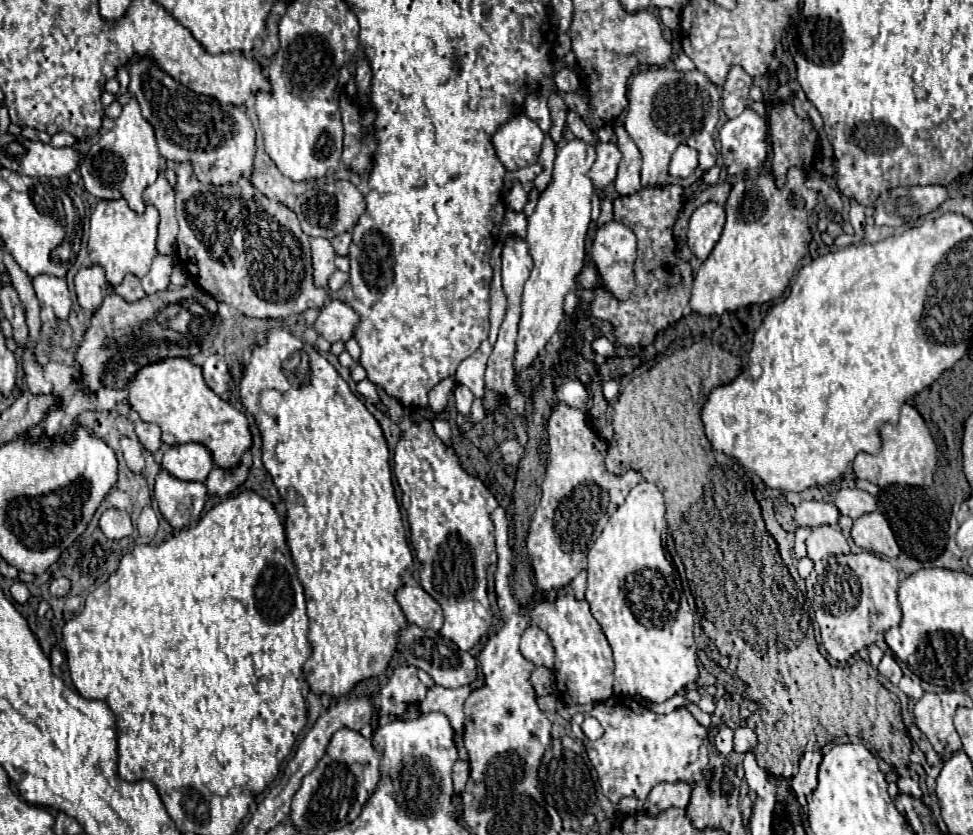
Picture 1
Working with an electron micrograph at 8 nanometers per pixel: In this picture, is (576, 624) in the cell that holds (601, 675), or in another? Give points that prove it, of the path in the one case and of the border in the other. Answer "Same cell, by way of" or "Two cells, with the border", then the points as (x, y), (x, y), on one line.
Same cell, by way of (581, 651)

